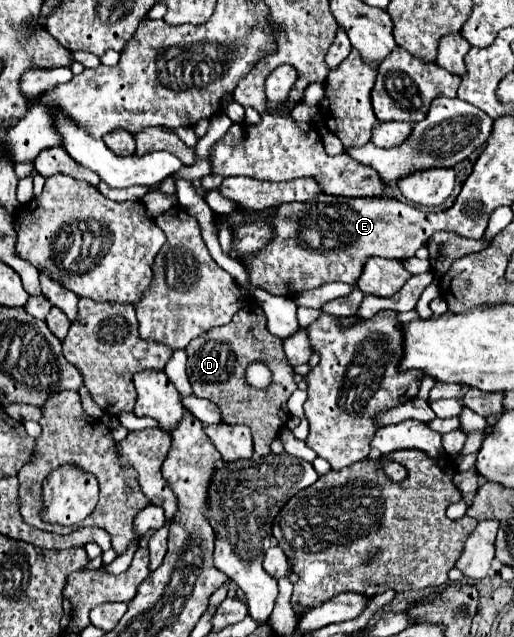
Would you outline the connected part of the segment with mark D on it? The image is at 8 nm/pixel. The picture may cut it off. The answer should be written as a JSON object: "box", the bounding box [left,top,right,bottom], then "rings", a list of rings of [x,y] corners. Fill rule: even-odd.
{"box":[186,304,298,456],"rings":[[[246,304],[236,312],[230,324],[222,328],[208,330],[206,334],[194,338],[186,346],[188,354],[188,380],[194,396],[208,398],[218,404],[222,422],[226,424],[246,424],[252,430],[254,452],[260,456],[270,454],[270,444],[278,438],[280,428],[286,426],[290,412],[286,402],[290,394],[298,388],[294,382],[294,372],[284,356],[282,340],[272,336],[266,328],[266,316],[258,304]],[[252,362],[264,362],[272,372],[272,384],[266,392],[258,392],[246,382],[246,366]]]}

